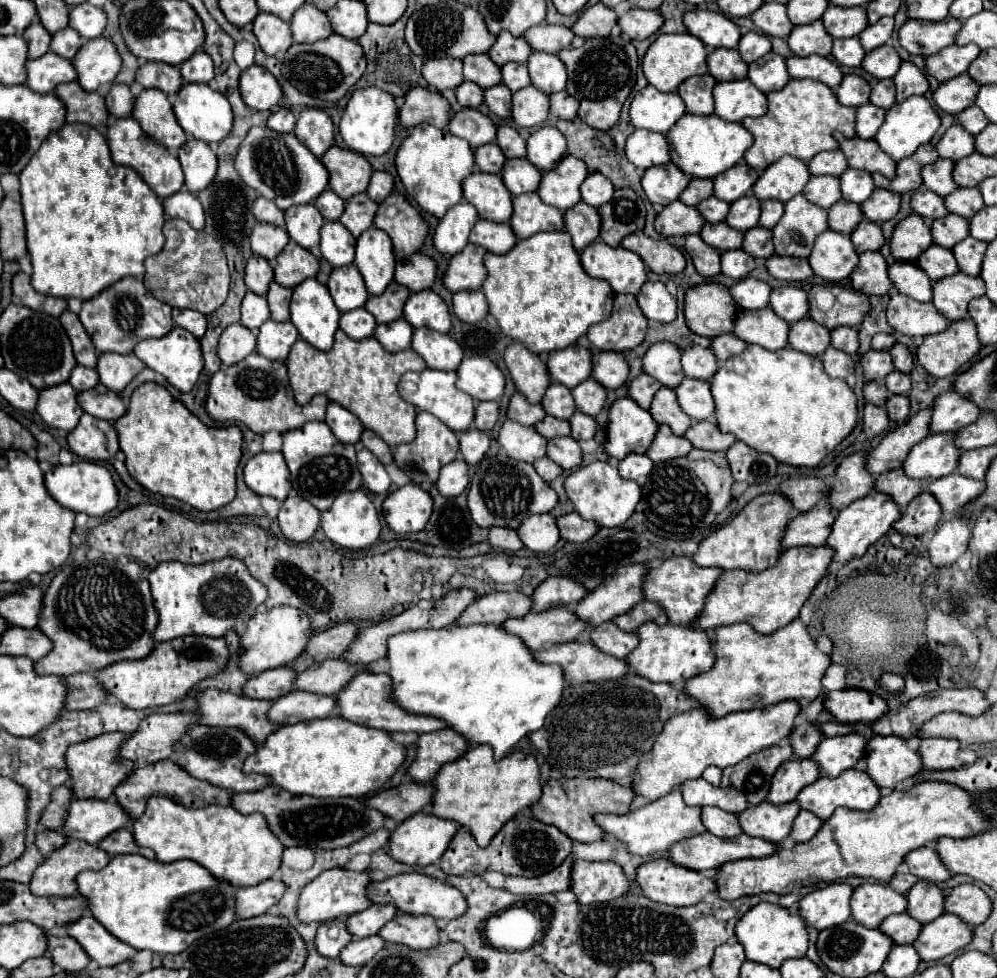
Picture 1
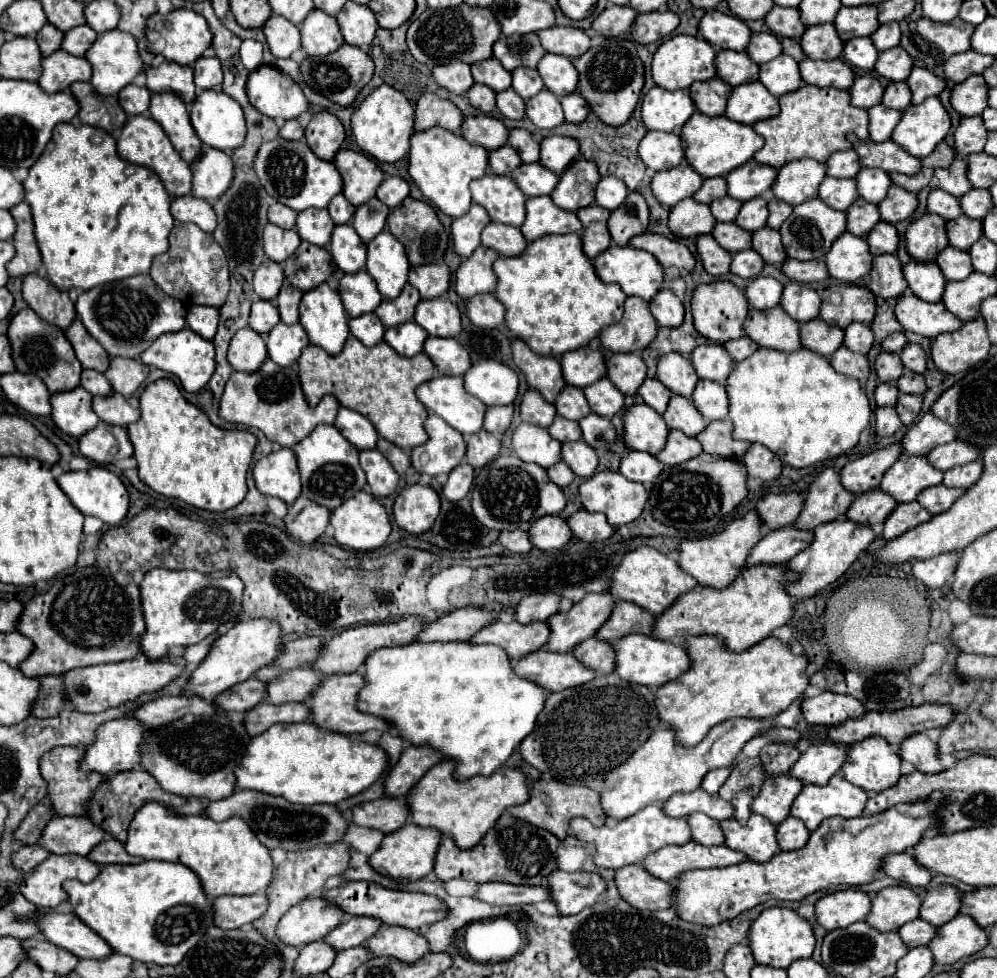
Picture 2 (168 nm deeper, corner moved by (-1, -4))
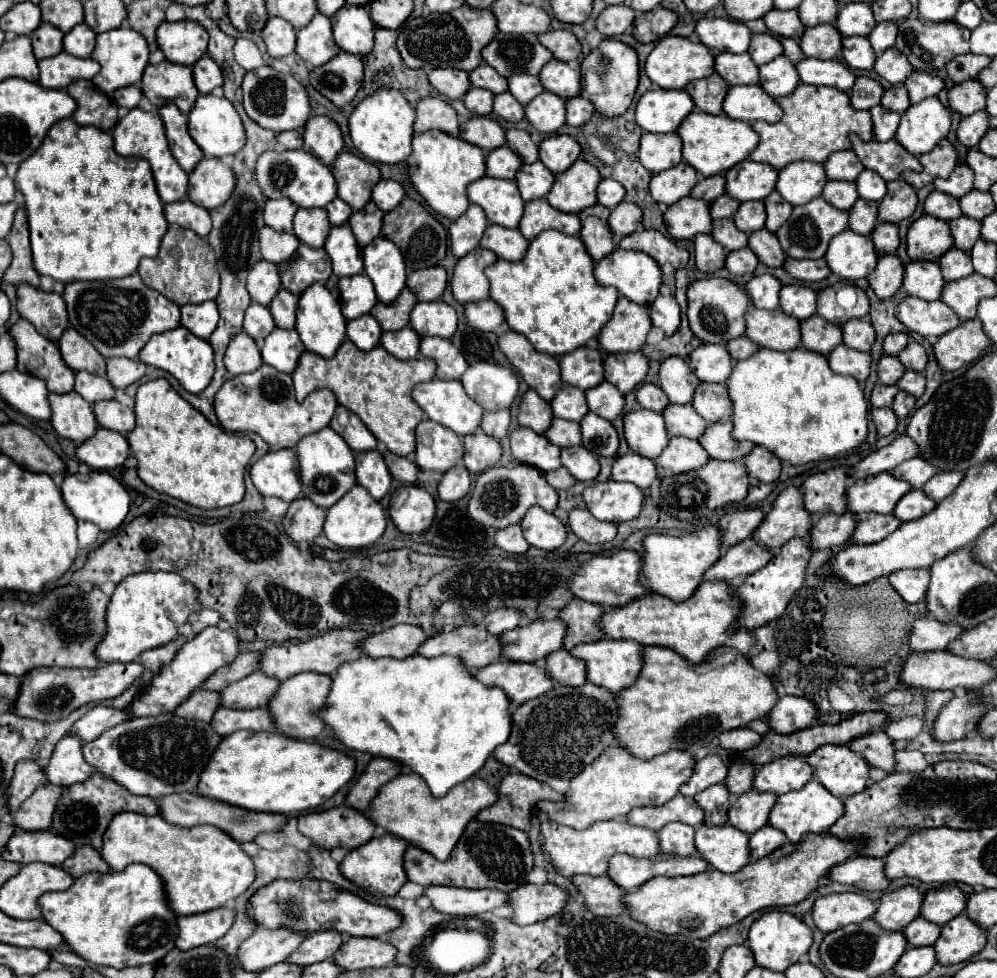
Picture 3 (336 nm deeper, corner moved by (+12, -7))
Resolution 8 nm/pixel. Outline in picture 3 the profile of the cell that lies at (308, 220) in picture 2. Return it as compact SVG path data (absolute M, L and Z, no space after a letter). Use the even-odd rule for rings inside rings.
M299 209L293 219L293 233L309 247L323 247L329 231L331 223L325 209Z

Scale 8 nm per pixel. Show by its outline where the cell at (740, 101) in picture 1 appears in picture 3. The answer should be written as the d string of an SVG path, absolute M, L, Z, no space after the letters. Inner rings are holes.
M759 85L731 87L725 97L723 111L731 119L739 119L745 123L753 121L777 123L783 117L783 109Z

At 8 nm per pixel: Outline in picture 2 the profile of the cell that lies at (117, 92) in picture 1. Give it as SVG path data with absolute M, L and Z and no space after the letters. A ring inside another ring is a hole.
M128 84L128 86L124 86L124 90L120 90L118 102L128 116L144 114L148 110L148 104L150 104L150 90L144 86L140 88L140 86Z

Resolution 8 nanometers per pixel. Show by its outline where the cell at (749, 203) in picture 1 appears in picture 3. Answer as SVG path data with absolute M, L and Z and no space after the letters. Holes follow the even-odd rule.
M745 201L745 203L741 203L739 211L733 217L735 225L745 233L753 233L753 231L763 229L765 219L767 219L767 213L765 213L763 201Z

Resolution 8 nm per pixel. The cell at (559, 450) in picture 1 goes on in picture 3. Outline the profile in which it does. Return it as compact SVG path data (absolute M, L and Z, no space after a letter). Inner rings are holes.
M577 445L577 447L565 447L561 451L561 461L563 461L563 467L577 479L577 481L591 481L599 475L601 471L601 465L599 465L599 459L589 451L585 449L583 445Z

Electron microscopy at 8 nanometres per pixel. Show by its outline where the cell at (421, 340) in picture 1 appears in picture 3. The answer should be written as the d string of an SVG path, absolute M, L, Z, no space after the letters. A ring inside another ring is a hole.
M423 337L421 355L435 359L439 379L461 379L461 375L469 367L463 353L449 339Z

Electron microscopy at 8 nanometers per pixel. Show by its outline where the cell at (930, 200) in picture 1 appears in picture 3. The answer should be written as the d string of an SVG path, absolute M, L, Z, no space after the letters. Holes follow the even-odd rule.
M933 191L927 201L925 201L925 211L929 215L935 215L943 221L951 221L951 219L957 219L961 217L961 207L959 207L959 199L947 195L947 193L941 193L941 191Z

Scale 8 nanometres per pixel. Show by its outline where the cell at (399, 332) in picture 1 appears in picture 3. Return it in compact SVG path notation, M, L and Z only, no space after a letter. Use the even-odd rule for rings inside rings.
M405 327L399 331L383 333L381 345L397 359L415 359L419 355L419 339L421 337L415 333L415 329Z

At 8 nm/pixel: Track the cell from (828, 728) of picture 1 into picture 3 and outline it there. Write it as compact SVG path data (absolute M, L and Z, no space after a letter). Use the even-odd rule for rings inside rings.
M739 727L739 729L731 729L731 731L723 731L719 735L719 745L723 749L731 749L735 753L741 753L741 751L747 751L751 749L755 743L761 741L761 735L747 729L747 727Z

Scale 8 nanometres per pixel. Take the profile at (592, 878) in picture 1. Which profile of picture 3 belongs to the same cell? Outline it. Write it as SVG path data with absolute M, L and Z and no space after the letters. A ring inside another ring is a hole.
M553 883L545 885L521 885L519 889L511 891L507 897L509 907L513 909L511 921L517 925L529 925L551 915L559 913L567 903L567 891L559 889Z

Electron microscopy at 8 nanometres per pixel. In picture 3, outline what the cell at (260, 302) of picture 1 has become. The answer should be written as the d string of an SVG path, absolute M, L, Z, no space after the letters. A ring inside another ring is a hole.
M251 303L245 311L245 323L243 329L255 339L255 341L263 341L263 337L267 337L267 333L271 333L275 329L275 321L271 317L269 307L263 307L259 303Z

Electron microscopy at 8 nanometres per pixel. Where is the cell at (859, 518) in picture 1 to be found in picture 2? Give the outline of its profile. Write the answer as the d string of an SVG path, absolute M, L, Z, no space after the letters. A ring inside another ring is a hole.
M840 516L840 518L836 518L834 522L816 526L816 528L814 528L814 542L812 542L806 550L802 550L800 554L796 554L796 556L786 564L788 570L800 572L800 580L794 582L792 586L788 586L788 592L790 592L794 598L814 596L820 588L824 588L824 586L828 586L830 582L838 580L838 578L854 564L854 560L858 560L860 554L866 552L866 548L868 548L874 540L876 540L876 534L874 534L874 530L872 530L868 524L852 522L848 516Z

